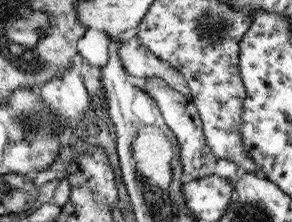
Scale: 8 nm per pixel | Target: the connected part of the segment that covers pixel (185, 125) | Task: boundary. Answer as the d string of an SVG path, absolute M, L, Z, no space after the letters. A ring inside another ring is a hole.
M158 77L144 79L144 84L145 86L142 90L156 101L161 115L174 131L177 141L180 144L180 159L183 164L183 175L181 179L183 182L187 183L212 175L227 178L231 181L235 180L237 164L228 161L228 159L220 159L212 153L205 139L201 116L191 96L184 97L181 93L174 91L170 85L166 85L162 79L158 79Z

